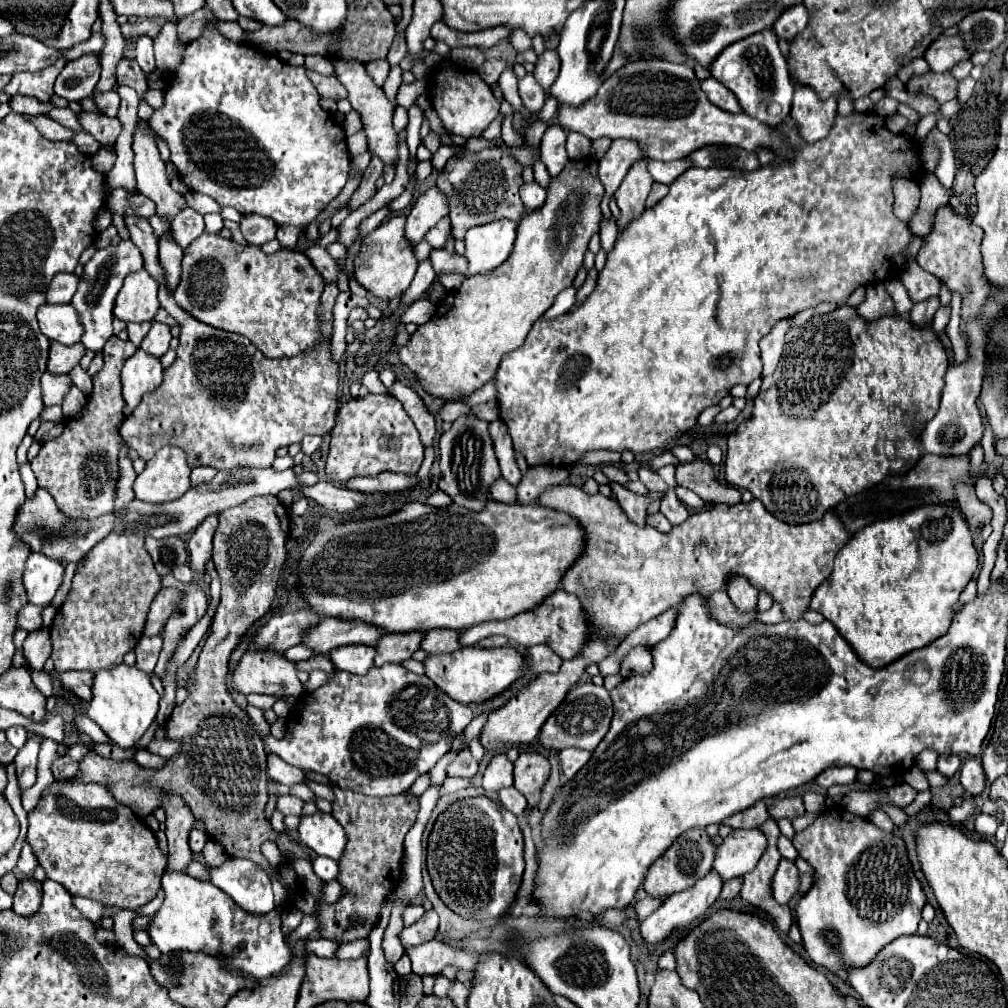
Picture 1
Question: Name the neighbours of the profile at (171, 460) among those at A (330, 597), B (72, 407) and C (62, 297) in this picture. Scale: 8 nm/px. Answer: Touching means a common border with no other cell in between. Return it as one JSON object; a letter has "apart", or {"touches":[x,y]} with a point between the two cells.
{"A":"apart","B":"apart","C":"apart"}

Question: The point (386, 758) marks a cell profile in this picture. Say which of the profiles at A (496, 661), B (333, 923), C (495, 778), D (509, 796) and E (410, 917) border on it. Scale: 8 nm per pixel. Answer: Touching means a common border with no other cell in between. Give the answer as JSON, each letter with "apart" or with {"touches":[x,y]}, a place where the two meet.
{"A":{"touches":[444,691]},"B":{"touches":[368,795]},"C":"apart","D":"apart","E":"apart"}

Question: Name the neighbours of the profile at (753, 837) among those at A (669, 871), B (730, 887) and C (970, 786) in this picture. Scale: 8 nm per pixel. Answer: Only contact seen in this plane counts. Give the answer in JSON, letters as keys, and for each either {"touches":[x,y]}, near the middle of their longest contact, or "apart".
{"A":{"touches":[713,858]},"B":{"touches":[731,878]},"C":"apart"}

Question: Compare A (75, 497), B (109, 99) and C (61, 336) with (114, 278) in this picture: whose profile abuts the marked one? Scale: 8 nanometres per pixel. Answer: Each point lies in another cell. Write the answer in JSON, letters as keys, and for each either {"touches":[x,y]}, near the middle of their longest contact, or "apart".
{"A":{"touches":[105,343]},"B":"apart","C":{"touches":[79,320]}}

